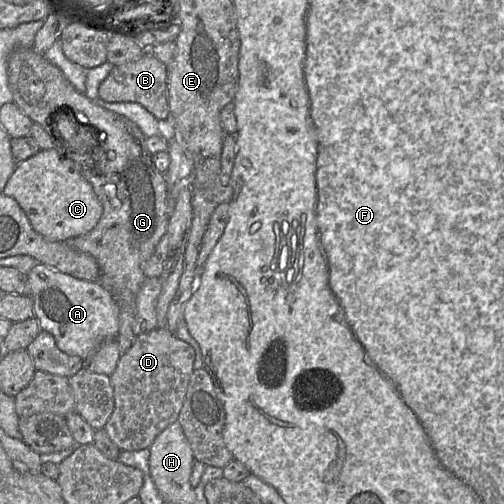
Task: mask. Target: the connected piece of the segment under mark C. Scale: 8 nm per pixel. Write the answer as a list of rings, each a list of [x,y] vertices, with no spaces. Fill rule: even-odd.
[[[56,148],[40,150],[18,163],[2,193],[15,199],[33,229],[51,241],[66,241],[87,234],[96,226],[103,212],[98,196],[78,165]]]

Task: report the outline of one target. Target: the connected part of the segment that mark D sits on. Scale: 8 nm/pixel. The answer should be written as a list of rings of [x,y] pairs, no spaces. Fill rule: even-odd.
[[[156,328],[137,335],[132,346],[121,355],[116,369],[109,376],[113,387],[114,409],[103,429],[121,451],[149,448],[154,439],[179,416],[195,359],[194,349],[167,328]]]

